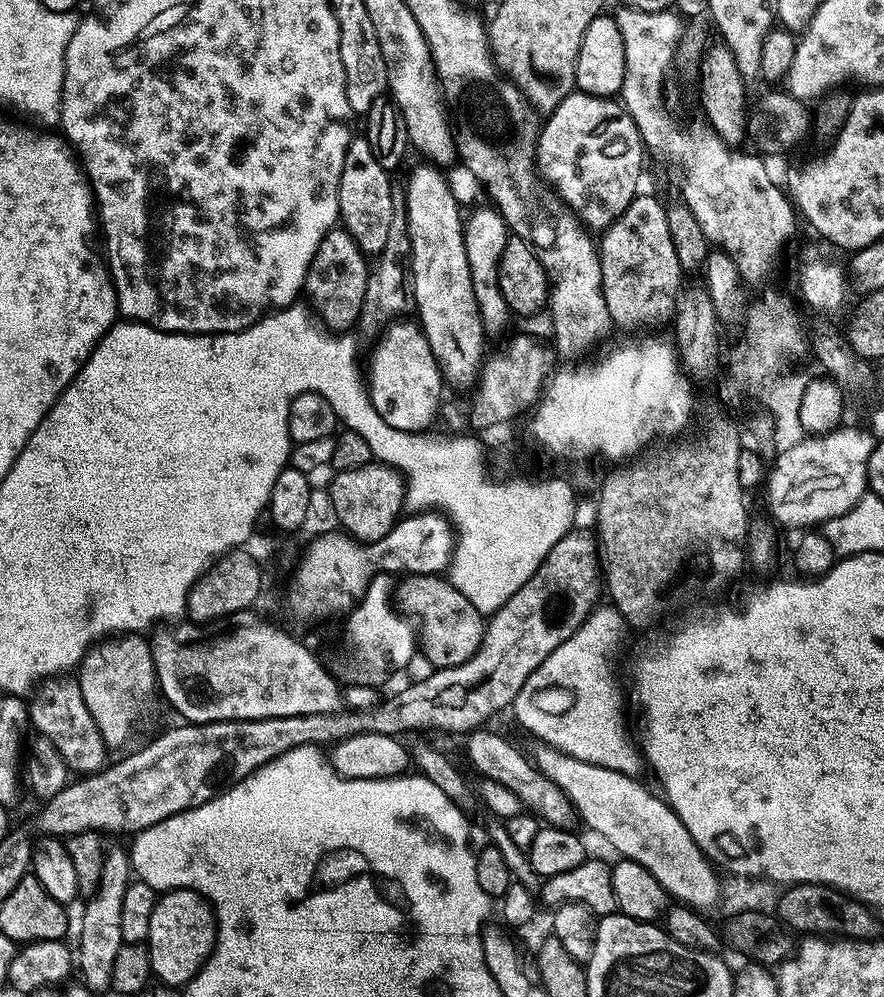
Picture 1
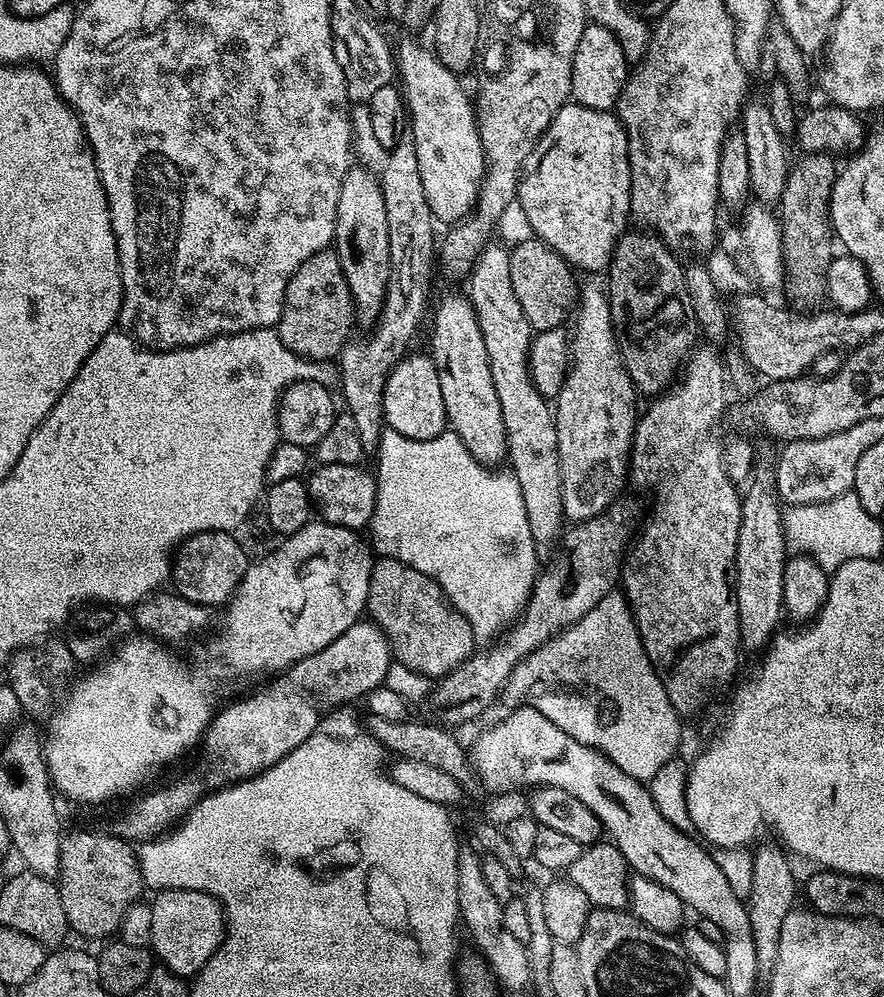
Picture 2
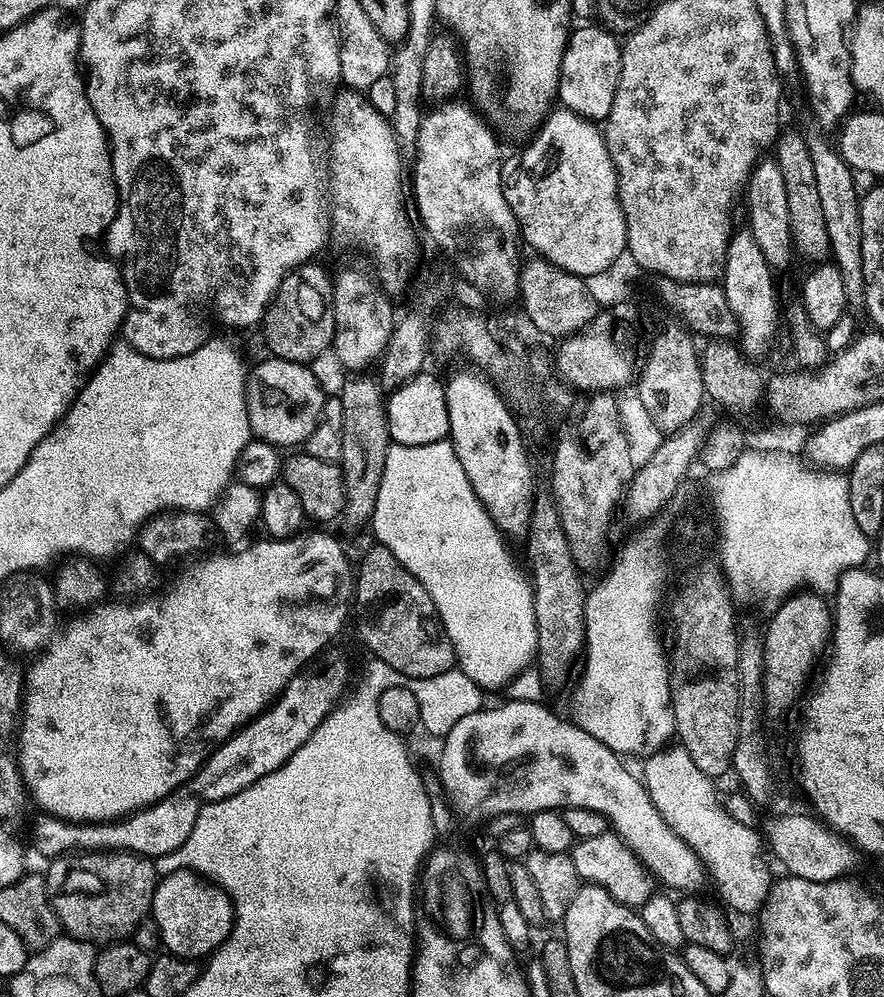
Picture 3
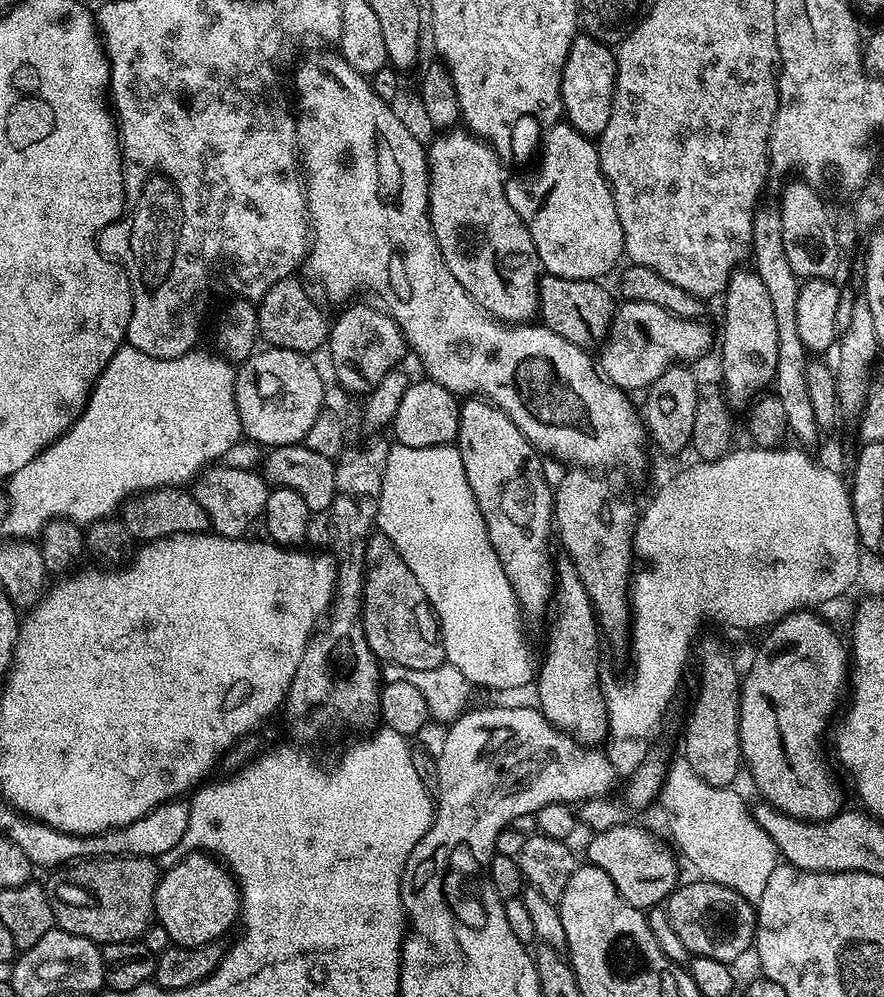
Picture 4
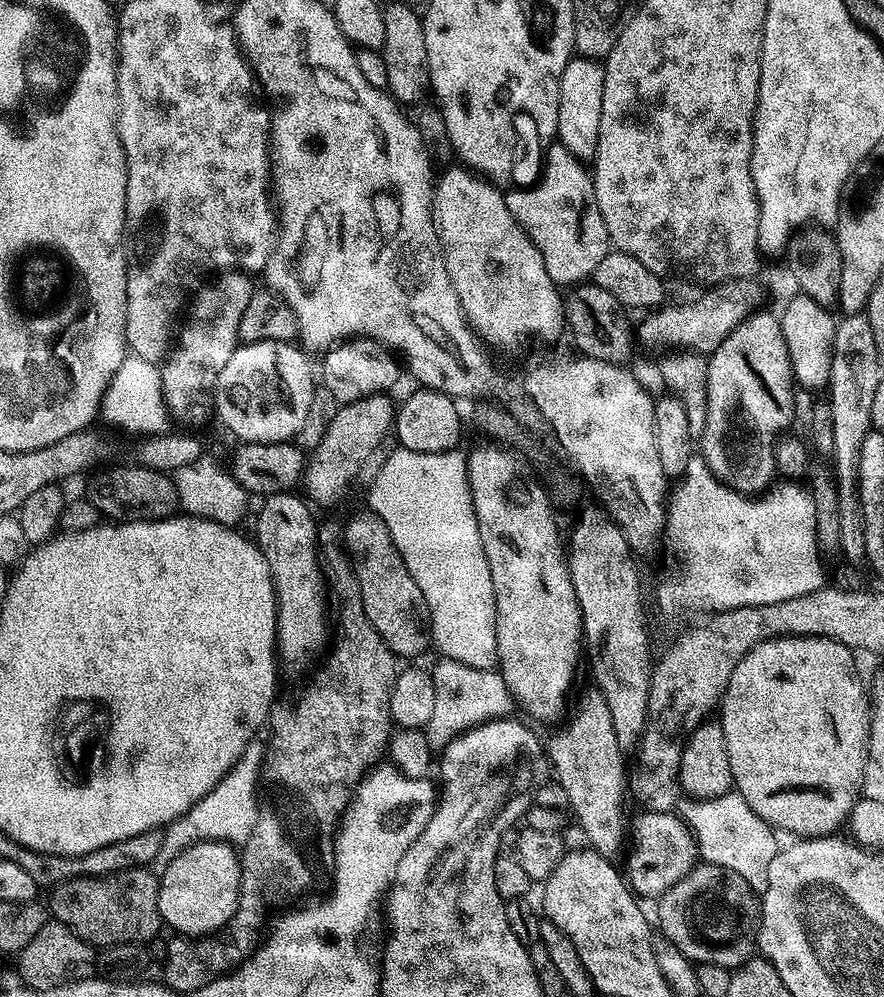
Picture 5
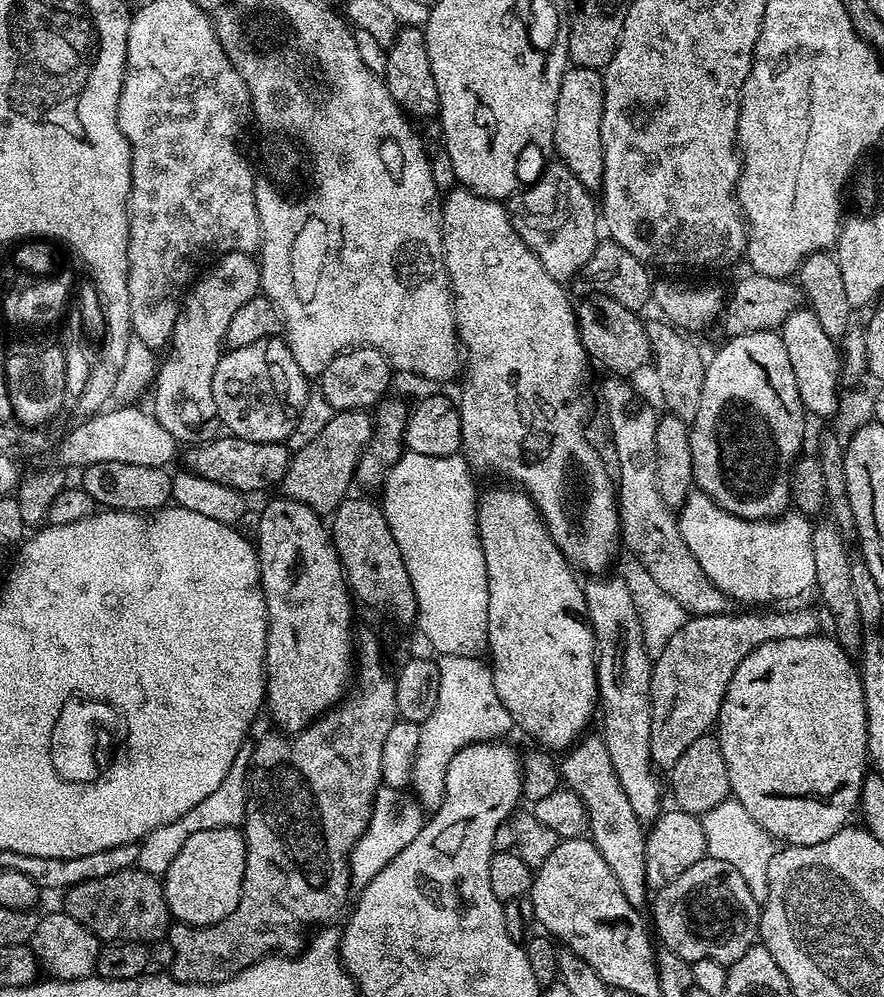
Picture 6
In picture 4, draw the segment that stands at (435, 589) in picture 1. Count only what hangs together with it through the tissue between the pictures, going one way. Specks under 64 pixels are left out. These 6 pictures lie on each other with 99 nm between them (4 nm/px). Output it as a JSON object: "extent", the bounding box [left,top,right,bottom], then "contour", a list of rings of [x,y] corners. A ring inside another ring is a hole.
{"extent":[360,534,445,670],"contour":[[[379,534],[368,537],[364,559],[364,598],[360,613],[366,642],[370,642],[370,650],[374,650],[377,660],[384,664],[404,666],[407,670],[431,670],[445,663],[440,629],[422,586],[418,586],[418,578],[410,574],[410,566],[406,566],[406,562],[402,562],[402,554],[394,550],[394,542]]]}

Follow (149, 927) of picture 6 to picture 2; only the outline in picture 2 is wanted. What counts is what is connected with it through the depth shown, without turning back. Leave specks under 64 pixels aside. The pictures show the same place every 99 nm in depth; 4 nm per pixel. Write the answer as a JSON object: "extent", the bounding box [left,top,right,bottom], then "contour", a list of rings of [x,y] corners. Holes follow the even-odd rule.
{"extent":[58,831,146,941],"contour":[[[111,831],[104,832],[72,832],[63,837],[60,842],[60,874],[58,887],[62,906],[66,910],[68,927],[80,936],[89,936],[92,940],[103,941],[119,933],[126,910],[141,899],[140,891],[145,891],[146,885],[140,873],[140,858],[137,849],[121,836],[112,835]]]}

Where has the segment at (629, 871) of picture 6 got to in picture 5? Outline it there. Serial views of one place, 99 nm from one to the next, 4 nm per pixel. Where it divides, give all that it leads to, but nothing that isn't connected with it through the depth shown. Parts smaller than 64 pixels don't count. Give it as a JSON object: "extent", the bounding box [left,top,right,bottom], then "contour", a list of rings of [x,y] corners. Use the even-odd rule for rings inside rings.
{"extent":[546,686,626,857],"contour":[[[589,686],[576,700],[568,721],[546,740],[548,763],[554,769],[554,780],[566,790],[569,798],[571,814],[576,815],[584,836],[589,840],[591,851],[600,856],[615,857],[615,852],[621,851],[626,840],[626,816],[621,805],[626,800],[626,760],[624,764],[625,749],[620,747],[618,738],[614,738],[614,718],[610,718],[610,706],[606,706],[606,698],[599,688]]]}

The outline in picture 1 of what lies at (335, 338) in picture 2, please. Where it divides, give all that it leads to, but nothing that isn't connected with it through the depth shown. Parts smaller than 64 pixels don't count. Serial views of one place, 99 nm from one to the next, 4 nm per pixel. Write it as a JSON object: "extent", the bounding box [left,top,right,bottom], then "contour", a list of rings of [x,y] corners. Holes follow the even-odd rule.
{"extent":[302,226,370,334],"contour":[[[337,226],[324,235],[310,262],[302,292],[305,297],[308,295],[308,300],[312,303],[311,311],[318,317],[319,323],[333,333],[344,334],[357,327],[362,298],[366,298],[366,282],[370,271],[370,264],[364,260],[367,259],[352,235],[345,232],[343,227]]]}

